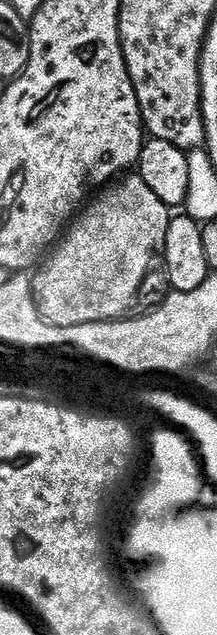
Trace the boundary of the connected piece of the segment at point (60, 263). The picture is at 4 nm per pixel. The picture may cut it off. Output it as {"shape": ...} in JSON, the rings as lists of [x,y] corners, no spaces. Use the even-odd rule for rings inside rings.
{"shape":[[[139,176],[128,177],[109,185],[99,195],[101,198],[96,203],[93,201],[83,207],[79,217],[63,231],[62,237],[55,243],[43,265],[31,275],[33,278],[30,278],[30,293],[36,311],[51,326],[111,322],[127,315],[131,311],[128,309],[131,308],[136,293],[143,288],[144,281],[152,270],[152,261],[155,258],[157,261],[166,238],[169,211],[162,204],[162,200],[158,200],[158,196],[154,196],[154,192],[146,188]]]}

